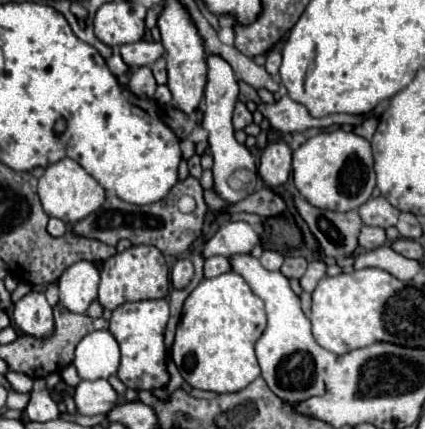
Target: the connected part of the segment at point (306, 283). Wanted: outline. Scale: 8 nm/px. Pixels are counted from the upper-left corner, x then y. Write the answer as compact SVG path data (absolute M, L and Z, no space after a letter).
M314 259L314 261L310 261L308 271L306 271L306 273L302 275L302 279L300 279L302 289L308 291L308 293L312 293L314 287L316 287L316 283L318 283L324 275L326 275L326 263L324 263L322 259Z

